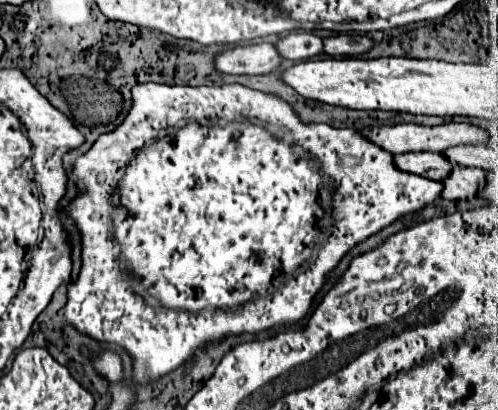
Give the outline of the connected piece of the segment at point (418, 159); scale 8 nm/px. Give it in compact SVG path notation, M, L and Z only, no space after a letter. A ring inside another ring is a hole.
M410 152L410 154L398 154L394 156L394 162L398 168L420 174L432 180L446 180L446 176L456 168L456 164L450 164L446 156L438 152Z

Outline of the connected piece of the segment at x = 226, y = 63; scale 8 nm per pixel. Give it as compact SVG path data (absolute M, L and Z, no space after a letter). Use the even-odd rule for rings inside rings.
M274 44L234 46L216 58L216 68L226 74L270 74L282 66L286 58Z

